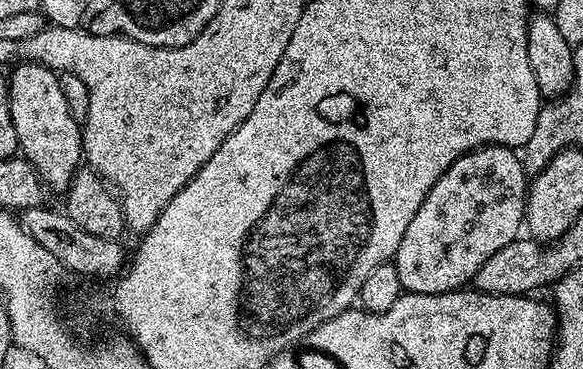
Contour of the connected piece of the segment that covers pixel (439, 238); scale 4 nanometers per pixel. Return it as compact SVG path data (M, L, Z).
M485 145L456 159L456 163L436 179L424 203L420 203L420 211L416 211L412 223L408 223L400 247L394 252L392 263L400 275L403 290L407 293L449 293L469 286L476 271L484 267L485 260L492 259L500 247L508 247L508 243L518 240L526 216L527 192L528 175L515 150L504 145Z

